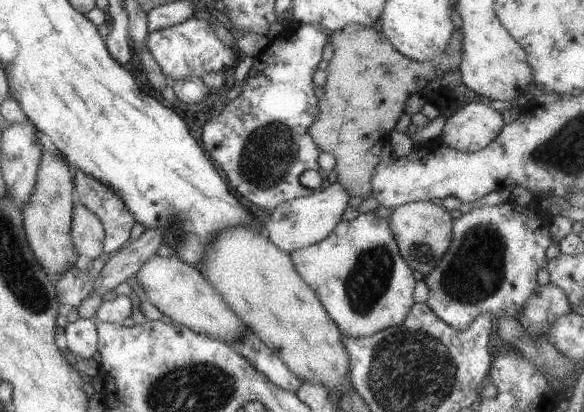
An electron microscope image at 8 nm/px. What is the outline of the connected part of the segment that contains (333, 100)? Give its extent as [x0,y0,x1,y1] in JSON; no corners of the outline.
[307,23,461,199]

